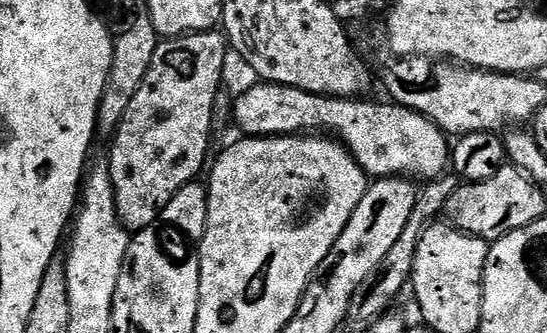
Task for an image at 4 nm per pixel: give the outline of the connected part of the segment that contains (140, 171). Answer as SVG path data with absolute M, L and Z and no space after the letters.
M220 30L200 31L194 35L178 35L158 42L151 69L139 85L139 93L131 100L123 121L112 136L113 148L107 152L109 172L115 191L117 216L125 230L136 233L154 226L161 211L175 197L181 187L198 178L205 154L209 151L209 134L213 131L213 106L225 71L227 40Z

